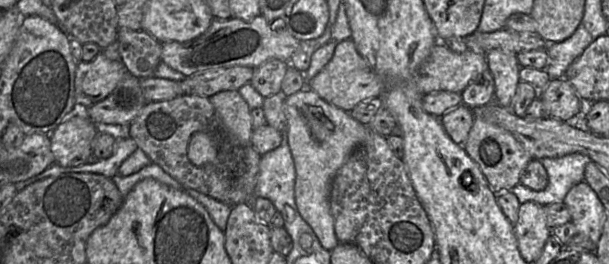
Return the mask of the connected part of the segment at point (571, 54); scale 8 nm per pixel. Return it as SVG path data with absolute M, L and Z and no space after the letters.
M580 24L576 31L566 40L547 43L548 62L545 67L550 79L559 79L584 50L593 42L592 35Z

